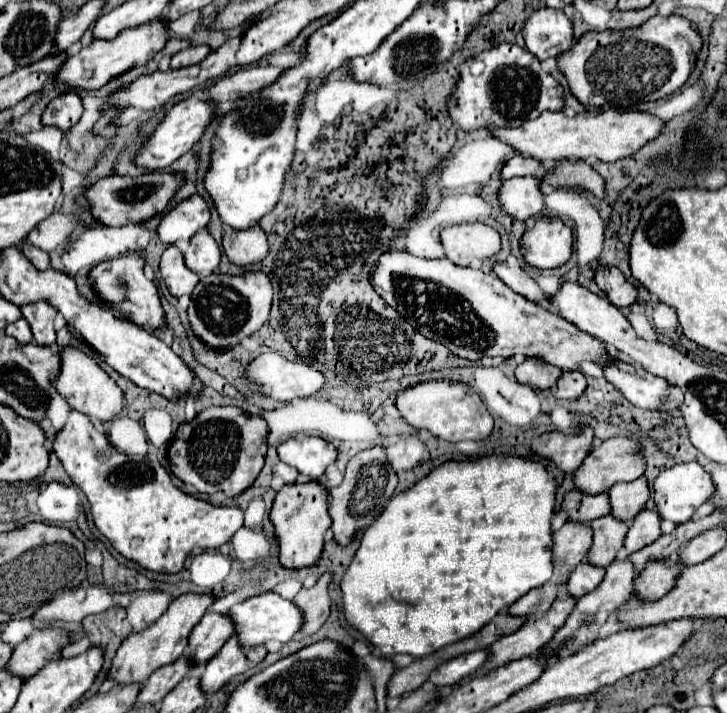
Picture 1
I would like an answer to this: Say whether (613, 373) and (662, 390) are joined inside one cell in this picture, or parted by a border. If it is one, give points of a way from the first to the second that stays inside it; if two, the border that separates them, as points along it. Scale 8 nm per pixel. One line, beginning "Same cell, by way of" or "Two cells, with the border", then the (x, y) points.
Same cell, by way of (638, 384)

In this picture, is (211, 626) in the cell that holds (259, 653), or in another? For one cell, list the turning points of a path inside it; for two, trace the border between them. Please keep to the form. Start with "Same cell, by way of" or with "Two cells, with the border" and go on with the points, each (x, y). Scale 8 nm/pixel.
Two cells, with the border (201, 668), (214, 655), (216, 655), (216, 653), (224, 646), (224, 643), (226, 643), (226, 641), (233, 634), (235, 634)

